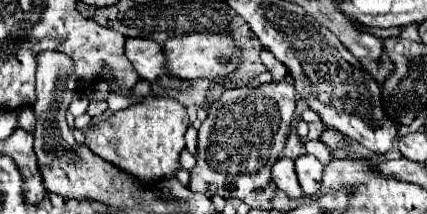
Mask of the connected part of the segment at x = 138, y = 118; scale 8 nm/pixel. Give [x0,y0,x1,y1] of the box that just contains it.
[85,97,189,189]

